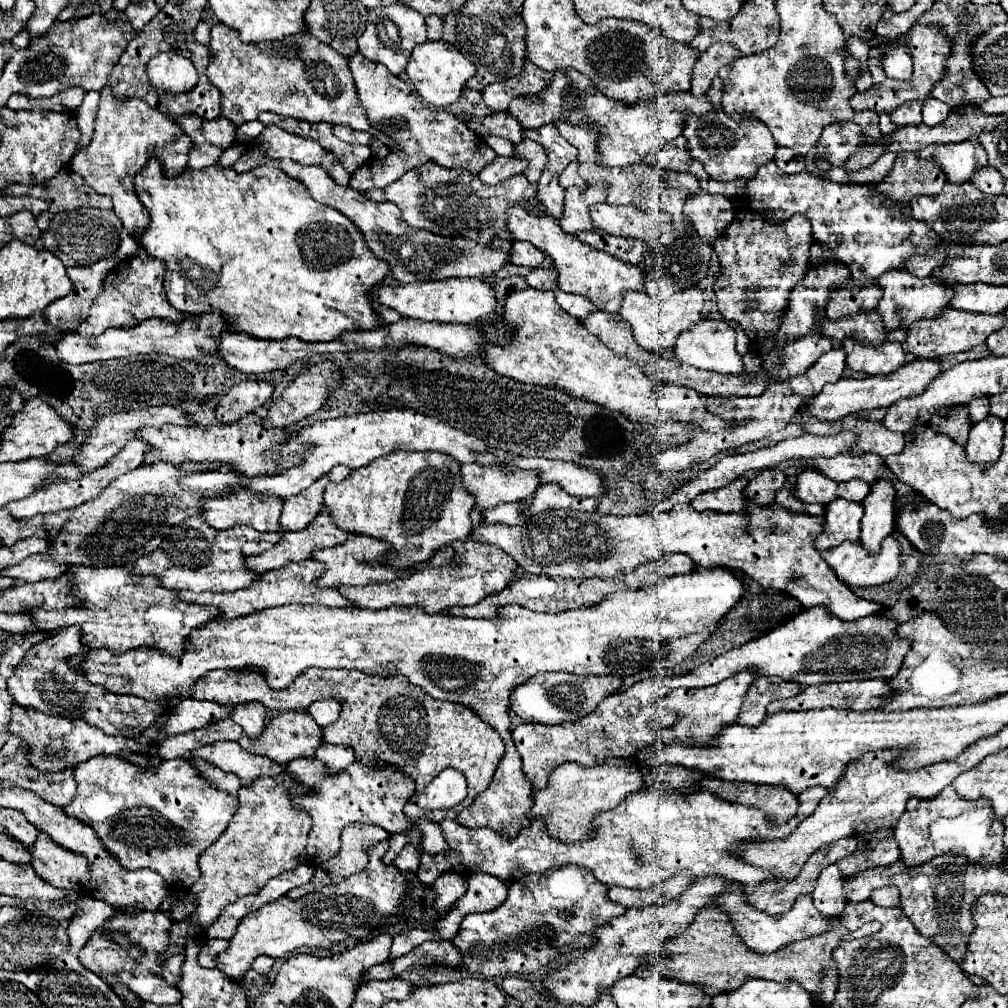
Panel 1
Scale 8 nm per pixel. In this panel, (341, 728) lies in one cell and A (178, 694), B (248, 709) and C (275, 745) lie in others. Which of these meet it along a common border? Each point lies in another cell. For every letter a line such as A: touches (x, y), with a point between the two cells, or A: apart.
A: touches (424, 692)
B: touches (251, 700)
C: touches (292, 710)

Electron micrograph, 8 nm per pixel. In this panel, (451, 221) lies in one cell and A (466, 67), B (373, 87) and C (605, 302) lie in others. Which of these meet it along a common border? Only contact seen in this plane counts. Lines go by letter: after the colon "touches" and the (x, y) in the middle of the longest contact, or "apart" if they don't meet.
A: apart
B: touches (420, 166)
C: touches (507, 212)

